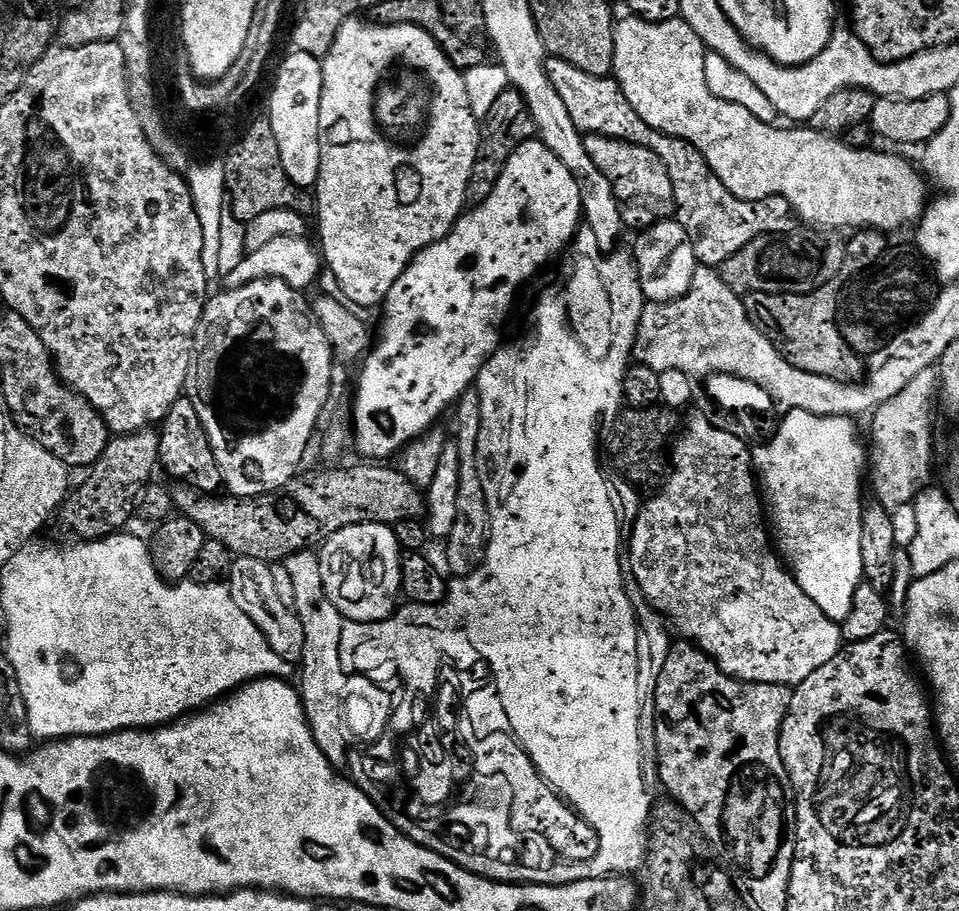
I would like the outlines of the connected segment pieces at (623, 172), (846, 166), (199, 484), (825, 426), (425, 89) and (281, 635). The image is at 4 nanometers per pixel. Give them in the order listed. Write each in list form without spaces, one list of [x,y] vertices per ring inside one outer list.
[[[584,136],[586,154],[594,158],[594,166],[606,174],[612,193],[620,207],[625,229],[645,230],[676,216],[676,199],[670,174],[664,163],[648,148],[605,136]]]
[[[635,14],[629,15],[629,17],[629,20],[619,21],[616,24],[614,62],[612,63],[614,78],[619,82],[621,90],[626,94],[630,106],[634,106],[634,110],[638,110],[638,118],[642,118],[642,122],[646,122],[646,126],[650,126],[662,134],[693,144],[702,154],[702,158],[706,158],[706,162],[712,167],[712,172],[722,182],[722,186],[726,186],[726,190],[730,190],[730,194],[734,194],[743,200],[765,200],[771,196],[786,198],[786,202],[792,207],[793,213],[803,223],[804,220],[808,223],[805,225],[816,230],[840,230],[836,228],[863,230],[874,228],[877,232],[893,234],[892,232],[898,231],[899,228],[906,227],[908,220],[916,222],[923,216],[930,203],[930,195],[928,196],[928,186],[930,187],[930,184],[915,163],[912,165],[910,161],[903,160],[900,156],[891,156],[888,152],[872,152],[873,150],[868,148],[852,148],[843,139],[827,132],[818,132],[811,126],[784,126],[788,128],[780,128],[781,126],[776,124],[767,124],[758,118],[754,118],[754,114],[750,114],[750,110],[742,110],[742,106],[734,106],[734,102],[722,102],[722,98],[710,94],[710,86],[706,86],[706,49],[702,38],[698,38],[698,34],[694,34],[694,30],[690,30],[688,23],[679,18],[649,22]]]
[[[187,398],[176,400],[162,422],[159,467],[165,468],[173,476],[173,481],[189,484],[203,492],[216,494],[225,487],[222,470],[215,458],[215,450],[208,439],[207,430],[198,416],[194,402]]]
[[[794,410],[783,417],[780,429],[776,432],[776,437],[769,442],[765,448],[756,448],[752,454],[754,471],[758,477],[759,487],[762,489],[763,499],[766,501],[766,512],[770,517],[771,527],[774,529],[774,544],[778,549],[785,565],[790,569],[792,577],[802,586],[802,590],[826,614],[826,618],[842,622],[846,614],[850,614],[850,606],[854,606],[854,594],[858,586],[865,583],[864,567],[862,566],[862,524],[864,522],[864,463],[868,456],[864,453],[864,444],[860,441],[860,436],[856,433],[856,428],[851,419],[846,416],[819,416],[810,414],[806,410]]]
[[[360,18],[347,20],[332,39],[332,48],[323,57],[324,85],[322,86],[322,106],[320,107],[320,149],[322,150],[322,166],[320,177],[314,189],[314,212],[320,215],[320,240],[318,247],[322,253],[326,268],[334,272],[343,299],[349,305],[360,308],[379,309],[387,300],[394,282],[402,278],[402,274],[412,263],[412,257],[422,249],[443,240],[451,232],[457,220],[466,208],[465,196],[467,184],[471,180],[472,168],[478,157],[482,143],[482,128],[470,110],[470,97],[466,95],[464,72],[455,68],[450,58],[434,42],[426,30],[413,24],[385,24],[377,26],[368,22],[364,25]]]
[[[235,557],[228,575],[228,585],[239,608],[252,619],[258,630],[262,630],[270,646],[274,646],[274,654],[296,666],[303,658],[303,643],[306,636],[303,634],[303,624],[295,611],[288,608],[286,602],[282,602],[282,598],[278,598],[278,586],[274,586],[272,569],[273,565],[258,558]]]

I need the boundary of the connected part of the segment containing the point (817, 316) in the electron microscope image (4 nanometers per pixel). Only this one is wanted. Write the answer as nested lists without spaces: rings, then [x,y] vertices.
[[[839,279],[831,280],[826,286],[805,296],[749,292],[743,301],[754,326],[758,326],[758,330],[762,330],[762,334],[766,334],[766,338],[770,338],[774,347],[794,366],[798,366],[798,370],[851,384],[865,375],[866,364],[840,333],[840,283]]]

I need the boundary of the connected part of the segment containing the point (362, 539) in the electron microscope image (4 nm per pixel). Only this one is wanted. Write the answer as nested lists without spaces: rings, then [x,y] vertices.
[[[362,523],[347,527],[326,540],[318,554],[326,599],[336,606],[345,621],[370,623],[391,617],[403,589],[402,549],[391,525]]]

